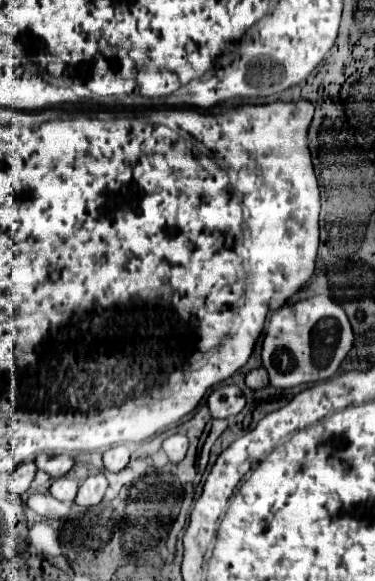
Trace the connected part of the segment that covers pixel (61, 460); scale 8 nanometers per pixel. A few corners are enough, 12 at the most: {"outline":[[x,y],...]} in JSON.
{"outline":[[37,455],[35,465],[53,479],[63,477],[75,459],[63,455]]}

